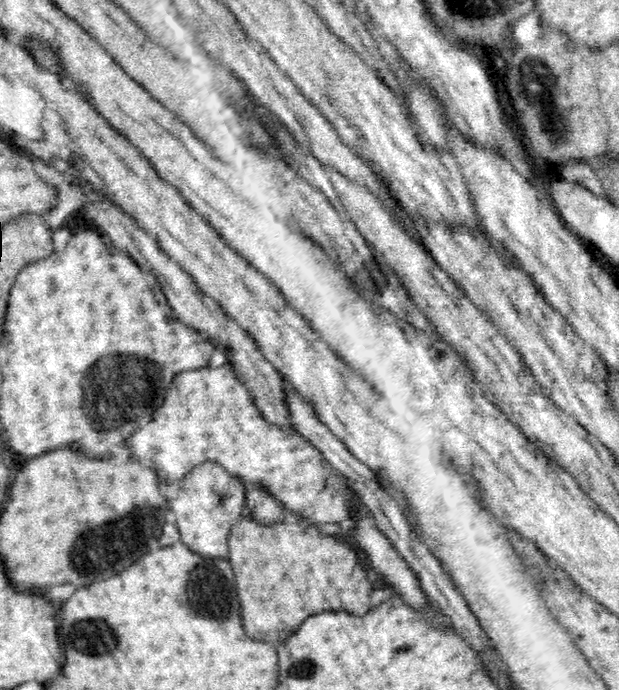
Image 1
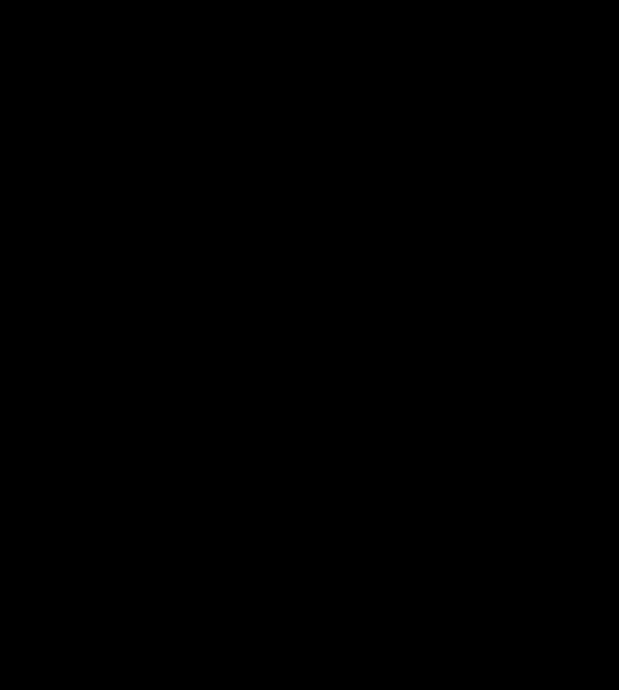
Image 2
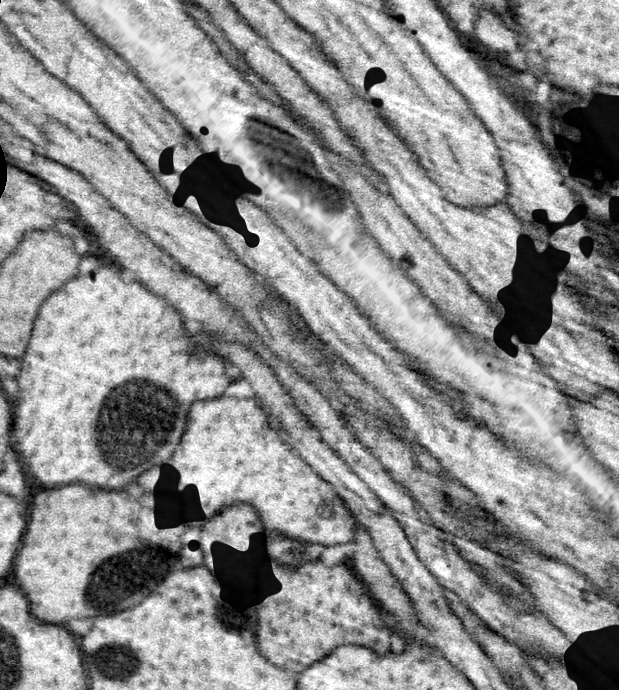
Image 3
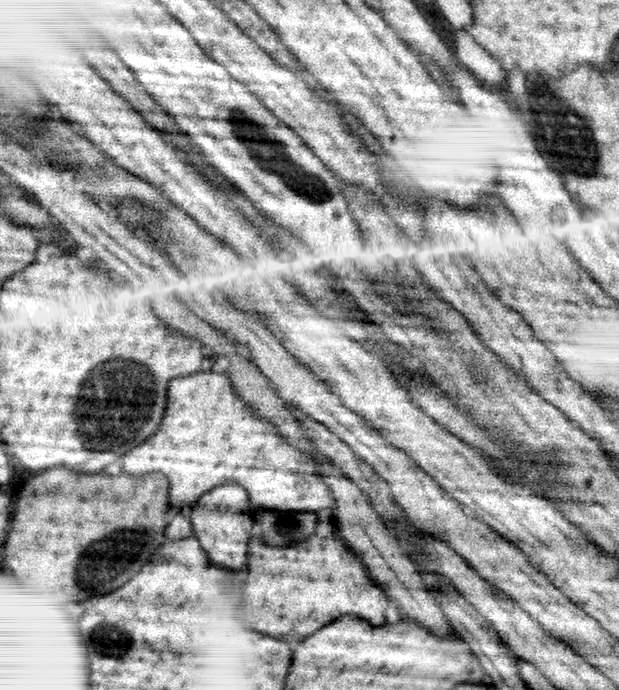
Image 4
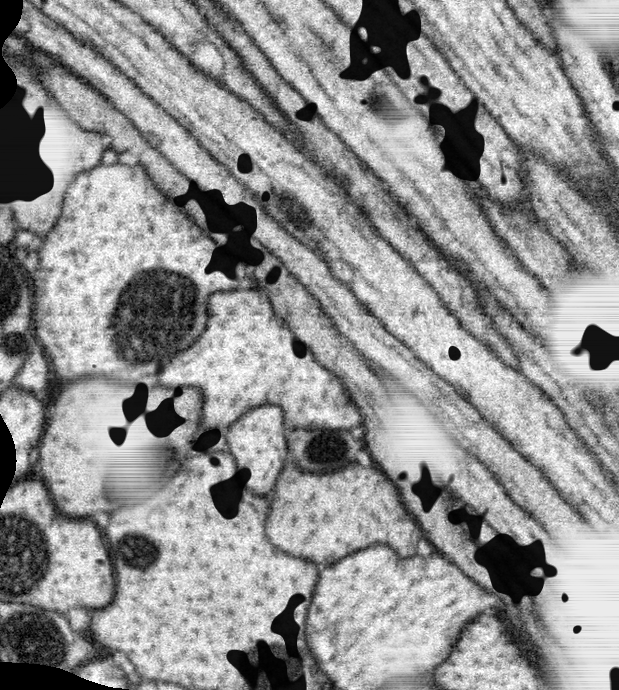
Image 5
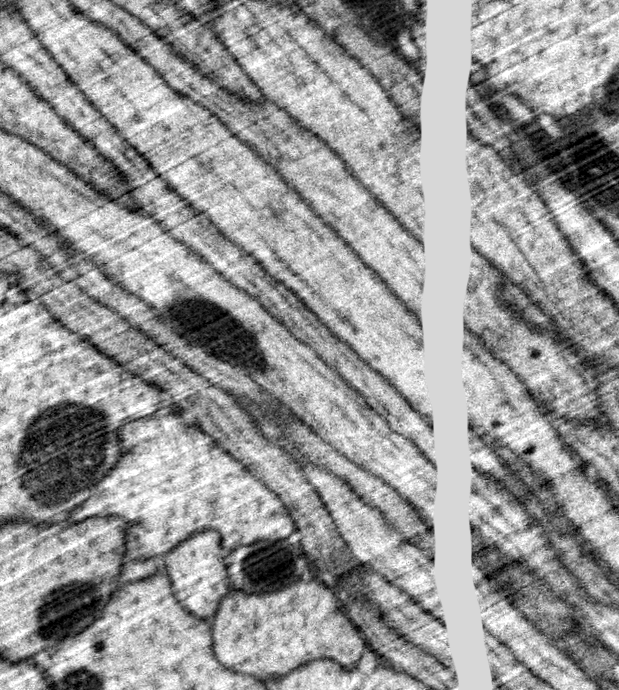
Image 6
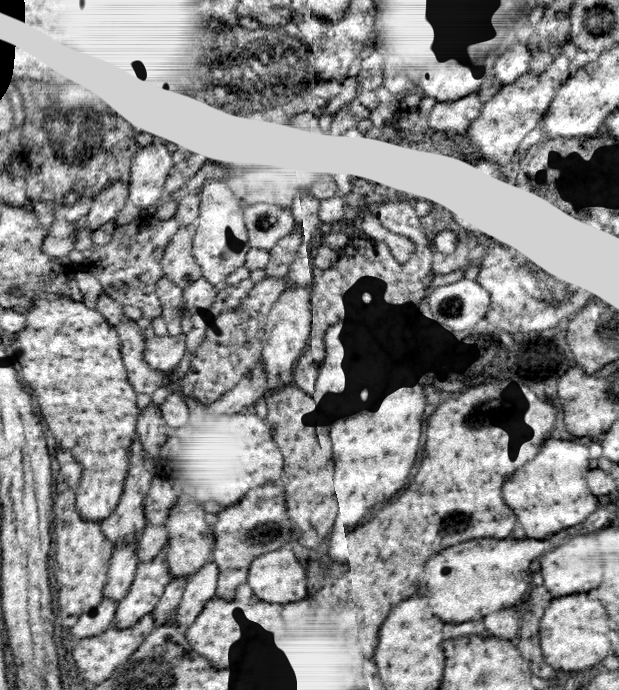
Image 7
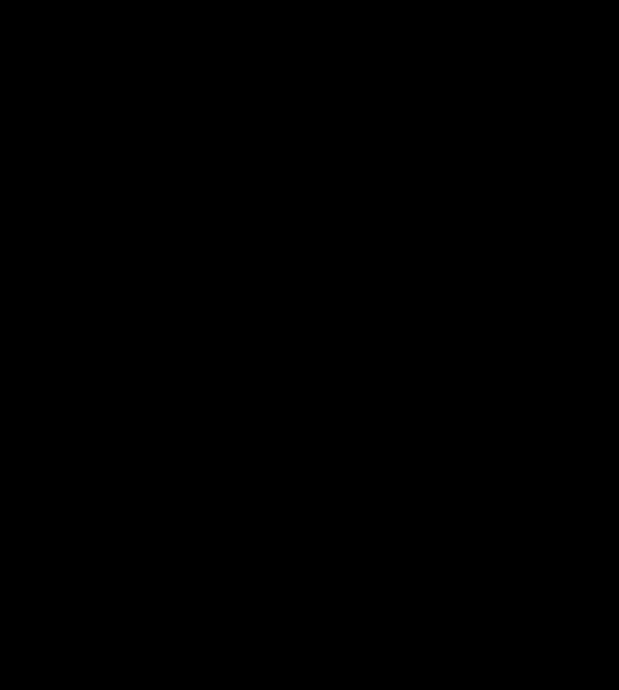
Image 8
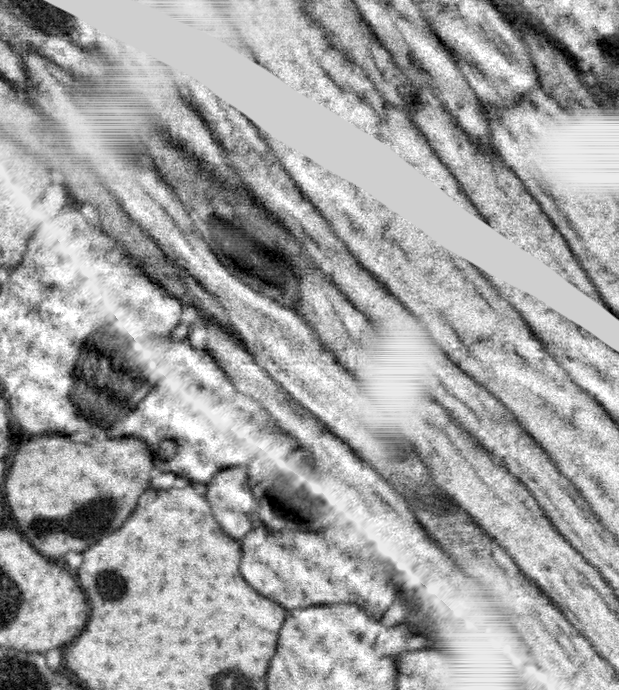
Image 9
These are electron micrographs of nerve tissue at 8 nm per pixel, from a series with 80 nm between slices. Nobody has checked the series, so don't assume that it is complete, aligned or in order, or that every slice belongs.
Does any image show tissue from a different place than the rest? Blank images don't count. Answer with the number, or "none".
7

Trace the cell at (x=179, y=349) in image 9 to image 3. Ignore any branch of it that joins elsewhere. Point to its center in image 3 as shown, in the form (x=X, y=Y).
(x=233, y=453)

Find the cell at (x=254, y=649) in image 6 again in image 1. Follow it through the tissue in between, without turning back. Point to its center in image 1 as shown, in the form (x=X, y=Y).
(x=285, y=572)

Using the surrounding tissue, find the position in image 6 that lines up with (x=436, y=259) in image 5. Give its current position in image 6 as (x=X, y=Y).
(x=362, y=362)

